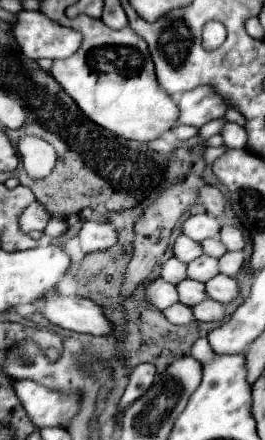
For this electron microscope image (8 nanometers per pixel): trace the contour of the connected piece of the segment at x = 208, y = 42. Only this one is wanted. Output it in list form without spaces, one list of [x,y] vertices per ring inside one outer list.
[[[209,22],[203,30],[203,42],[207,50],[215,50],[221,42],[225,42],[225,28],[219,22]]]

